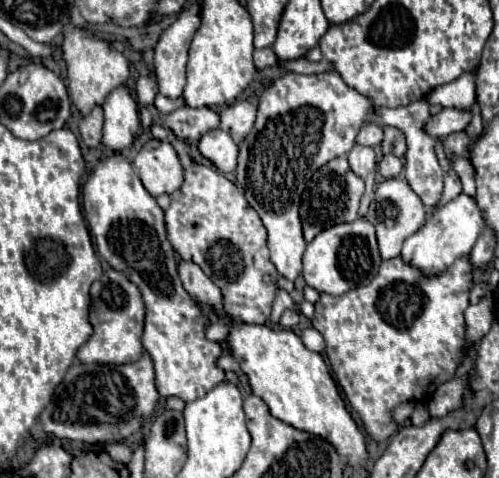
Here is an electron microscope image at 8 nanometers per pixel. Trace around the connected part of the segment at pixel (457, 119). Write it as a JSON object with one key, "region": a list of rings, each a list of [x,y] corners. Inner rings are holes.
{"region":[[[444,108],[442,112],[432,114],[424,122],[424,132],[430,134],[432,138],[444,138],[452,132],[462,132],[468,126],[470,118],[472,118],[470,112],[458,112],[454,108]]]}

